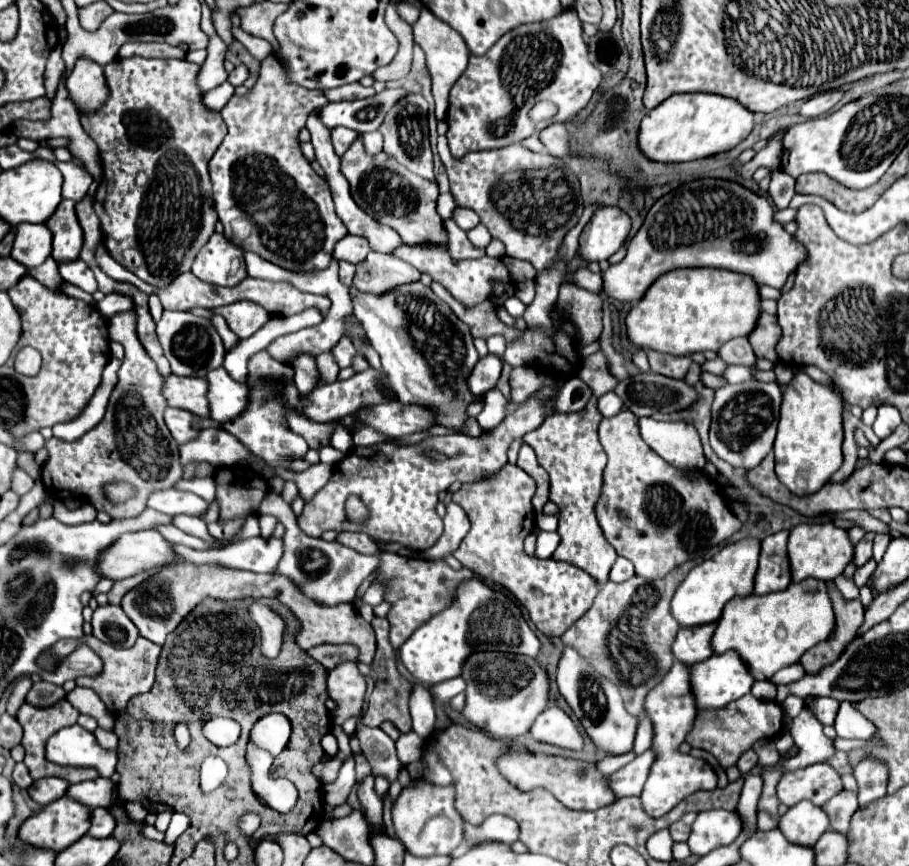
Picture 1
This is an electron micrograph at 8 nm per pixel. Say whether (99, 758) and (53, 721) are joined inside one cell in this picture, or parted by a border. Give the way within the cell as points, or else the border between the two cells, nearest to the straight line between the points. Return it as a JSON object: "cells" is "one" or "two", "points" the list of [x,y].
{"cells":"two","points":[[77,724],[63,727],[54,735],[51,735],[45,750]]}

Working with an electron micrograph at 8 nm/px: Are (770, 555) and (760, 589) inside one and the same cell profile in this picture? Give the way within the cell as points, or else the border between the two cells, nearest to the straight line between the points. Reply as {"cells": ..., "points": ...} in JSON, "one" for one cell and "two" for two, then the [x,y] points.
{"cells":"one","points":[[763,572]]}

